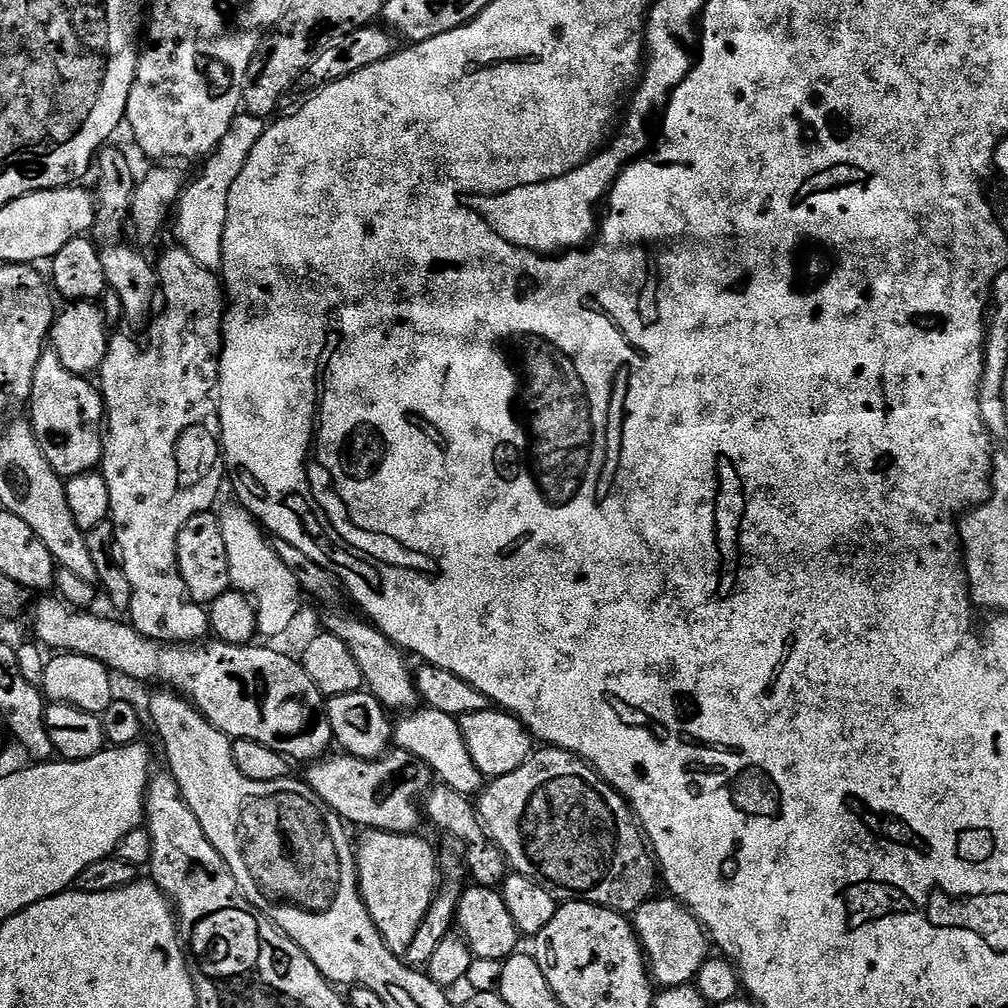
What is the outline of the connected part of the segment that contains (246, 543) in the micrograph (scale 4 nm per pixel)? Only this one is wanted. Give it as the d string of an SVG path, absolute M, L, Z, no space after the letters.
M231 502L218 515L222 526L222 539L226 545L226 558L230 570L230 585L235 591L244 593L256 606L256 631L261 637L282 634L302 607L302 593L298 578L278 558L272 548L272 540L266 535L259 520L239 502Z

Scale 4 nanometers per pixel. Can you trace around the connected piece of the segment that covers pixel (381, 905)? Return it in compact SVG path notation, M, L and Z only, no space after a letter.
M368 830L363 835L360 844L358 840L354 848L356 882L360 885L360 896L364 900L374 926L378 926L378 934L382 934L388 949L398 957L407 957L410 942L414 942L414 934L418 934L418 926L422 926L422 918L426 918L432 900L436 897L438 885L441 883L441 861L439 859L436 861L436 852L432 849L431 842L423 840L420 834Z

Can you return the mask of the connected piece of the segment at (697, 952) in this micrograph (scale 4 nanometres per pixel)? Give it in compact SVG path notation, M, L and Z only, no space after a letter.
M667 898L647 900L631 917L632 926L636 929L636 936L644 948L644 955L648 961L648 971L655 983L661 989L677 988L683 984L692 984L698 970L710 958L710 937L704 931L693 912L684 907L679 900Z

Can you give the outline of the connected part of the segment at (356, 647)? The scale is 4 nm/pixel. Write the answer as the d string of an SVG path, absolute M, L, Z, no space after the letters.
M328 610L323 613L323 631L328 632L334 638L342 638L342 642L350 646L350 654L354 654L358 662L358 670L362 670L364 675L367 691L376 696L385 709L393 713L396 711L396 714L400 714L405 710L415 709L418 704L416 681L413 669L411 667L408 669L408 664L404 661L405 653L392 644L390 638L386 638L377 628L373 628L367 619L359 615L347 616L344 612L336 611L340 610Z

